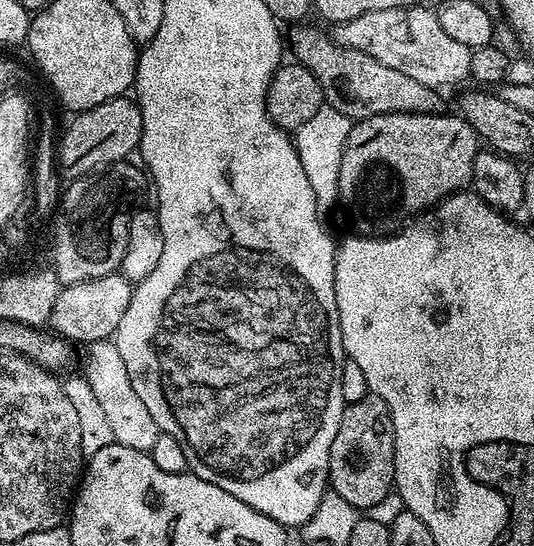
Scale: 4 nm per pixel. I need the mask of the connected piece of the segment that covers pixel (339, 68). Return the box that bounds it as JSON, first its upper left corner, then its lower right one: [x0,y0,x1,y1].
[287,26,442,122]

